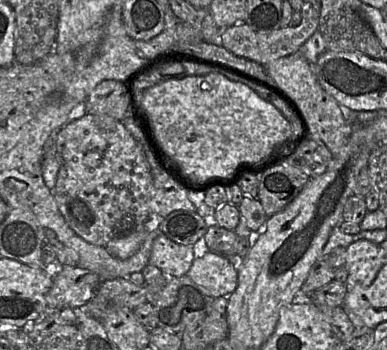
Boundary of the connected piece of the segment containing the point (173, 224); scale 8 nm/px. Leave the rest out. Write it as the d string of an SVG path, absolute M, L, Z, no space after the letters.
M174 211L158 227L160 234L175 243L186 246L193 246L205 236L206 231L207 225L196 211Z

